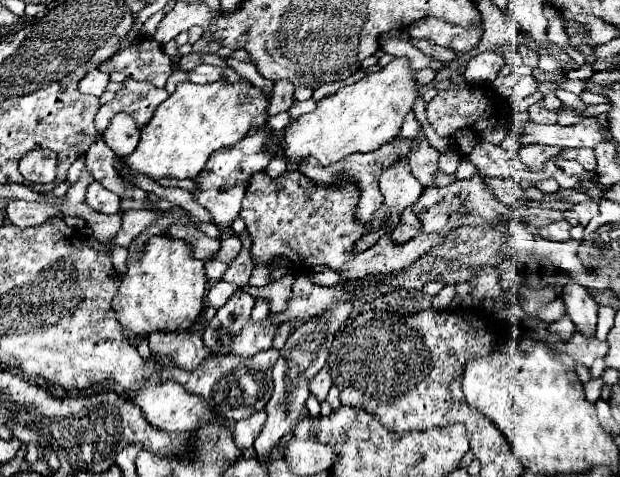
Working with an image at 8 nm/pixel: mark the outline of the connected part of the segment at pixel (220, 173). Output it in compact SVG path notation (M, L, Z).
M265 128L261 132L257 132L255 136L249 136L249 138L243 138L241 142L237 142L235 146L231 148L223 148L223 150L217 150L217 154L213 154L207 162L207 166L201 170L201 174L197 176L197 182L199 182L199 190L195 192L195 198L197 202L207 208L211 214L213 214L213 220L215 224L219 226L231 226L231 222L239 216L239 210L241 210L241 200L243 200L243 194L245 194L245 188L247 188L247 182L249 178L255 174L255 172L261 172L267 168L267 164L271 162L271 154L267 154L265 150L265 144L271 142L271 130Z

